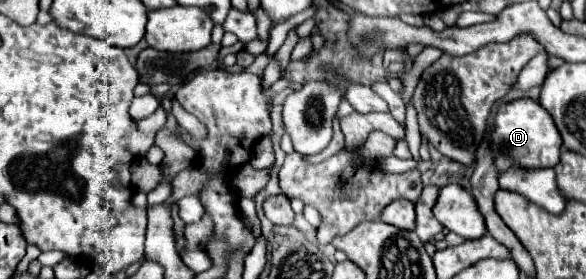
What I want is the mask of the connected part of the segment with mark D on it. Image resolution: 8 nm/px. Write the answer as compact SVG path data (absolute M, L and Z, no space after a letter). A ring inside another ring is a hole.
M520 98L514 102L500 104L494 126L492 126L492 150L496 158L496 168L500 172L520 166L520 168L552 168L558 164L562 150L562 136L554 126L554 120L538 100Z

